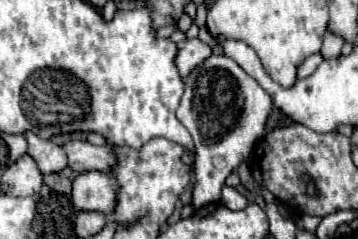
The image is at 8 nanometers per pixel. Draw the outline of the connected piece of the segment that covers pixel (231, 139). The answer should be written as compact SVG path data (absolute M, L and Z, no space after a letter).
M212 54L202 66L188 74L176 116L194 140L196 186L192 204L196 208L220 200L220 188L226 176L250 158L250 152L264 136L272 108L272 96L232 58Z

